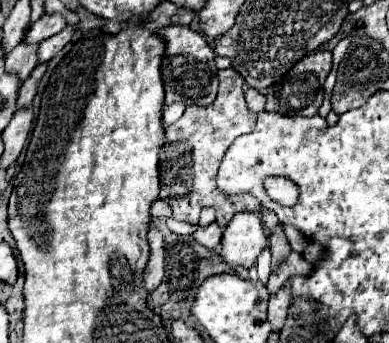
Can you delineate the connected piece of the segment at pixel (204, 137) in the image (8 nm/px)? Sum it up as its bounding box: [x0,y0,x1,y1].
[160,69,278,231]

